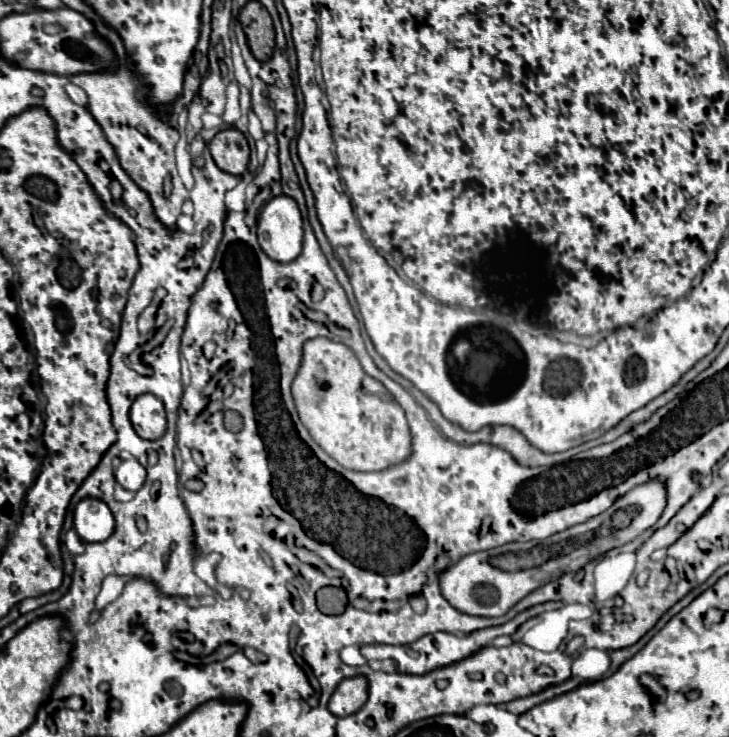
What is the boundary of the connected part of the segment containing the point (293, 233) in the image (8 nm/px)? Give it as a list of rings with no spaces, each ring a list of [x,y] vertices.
[[[280,194],[258,216],[258,242],[268,258],[292,262],[302,250],[302,216],[296,202]]]

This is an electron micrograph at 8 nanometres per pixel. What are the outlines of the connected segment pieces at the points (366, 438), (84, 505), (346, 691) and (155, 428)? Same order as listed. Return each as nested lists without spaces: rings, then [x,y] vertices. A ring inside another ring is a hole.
[[[330,338],[304,342],[302,364],[292,382],[298,416],[314,442],[348,470],[372,472],[410,456],[410,430],[404,410],[386,388],[368,376],[354,352]]]
[[[86,498],[74,510],[74,528],[84,542],[102,542],[114,532],[114,516],[106,502]]]
[[[346,678],[338,684],[336,692],[330,698],[330,712],[336,716],[348,716],[354,714],[364,702],[366,702],[366,678]]]
[[[154,394],[138,396],[130,408],[130,422],[140,438],[160,438],[166,432],[164,404]]]

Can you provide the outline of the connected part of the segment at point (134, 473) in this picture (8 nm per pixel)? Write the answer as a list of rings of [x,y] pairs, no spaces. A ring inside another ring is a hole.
[[[130,458],[130,460],[122,460],[122,464],[116,468],[114,476],[116,476],[116,482],[122,488],[136,492],[136,490],[140,490],[144,486],[146,468],[136,458]]]

